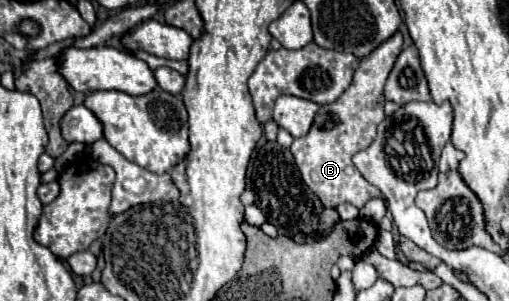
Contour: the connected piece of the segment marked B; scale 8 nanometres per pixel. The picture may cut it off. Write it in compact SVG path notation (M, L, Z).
M398 32L360 62L348 90L332 104L322 104L310 132L304 138L296 138L290 146L304 184L318 196L324 208L338 208L340 204L362 208L372 198L384 200L384 194L358 172L352 156L372 144L376 126L384 120L384 84L400 50L402 34Z

